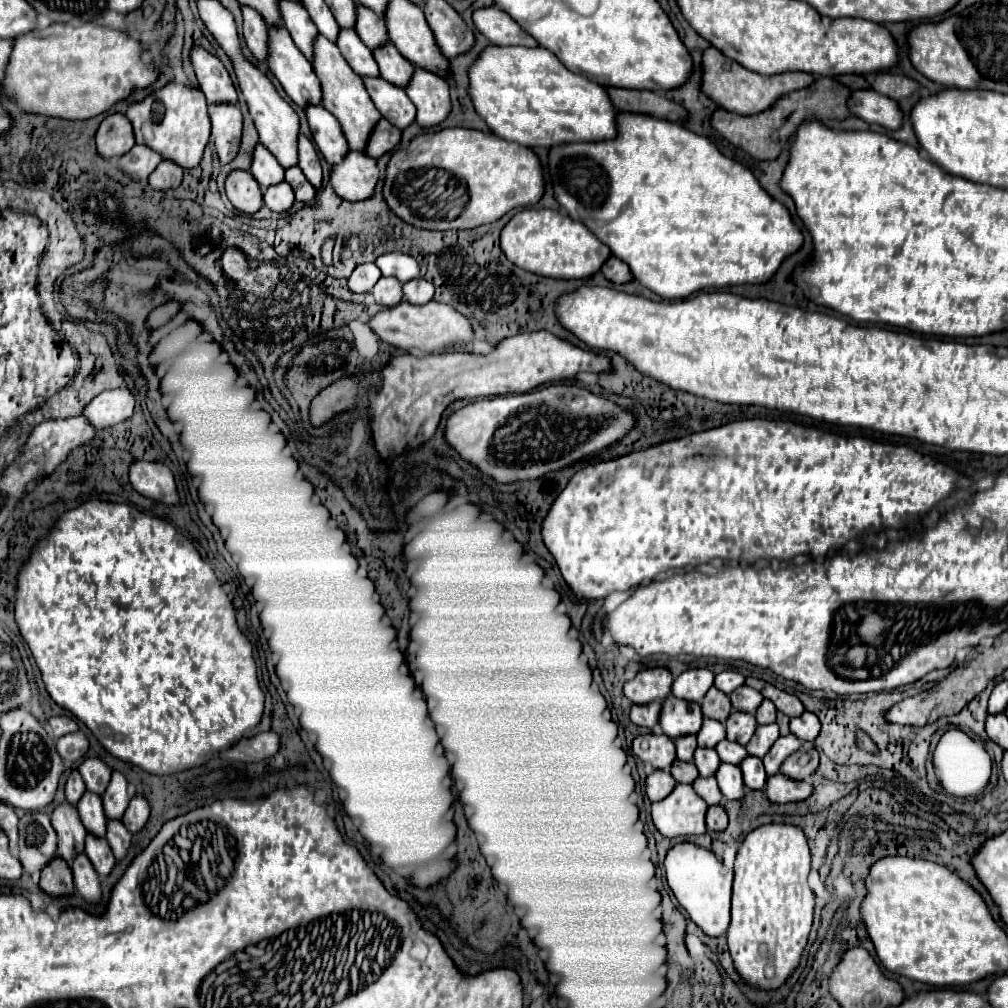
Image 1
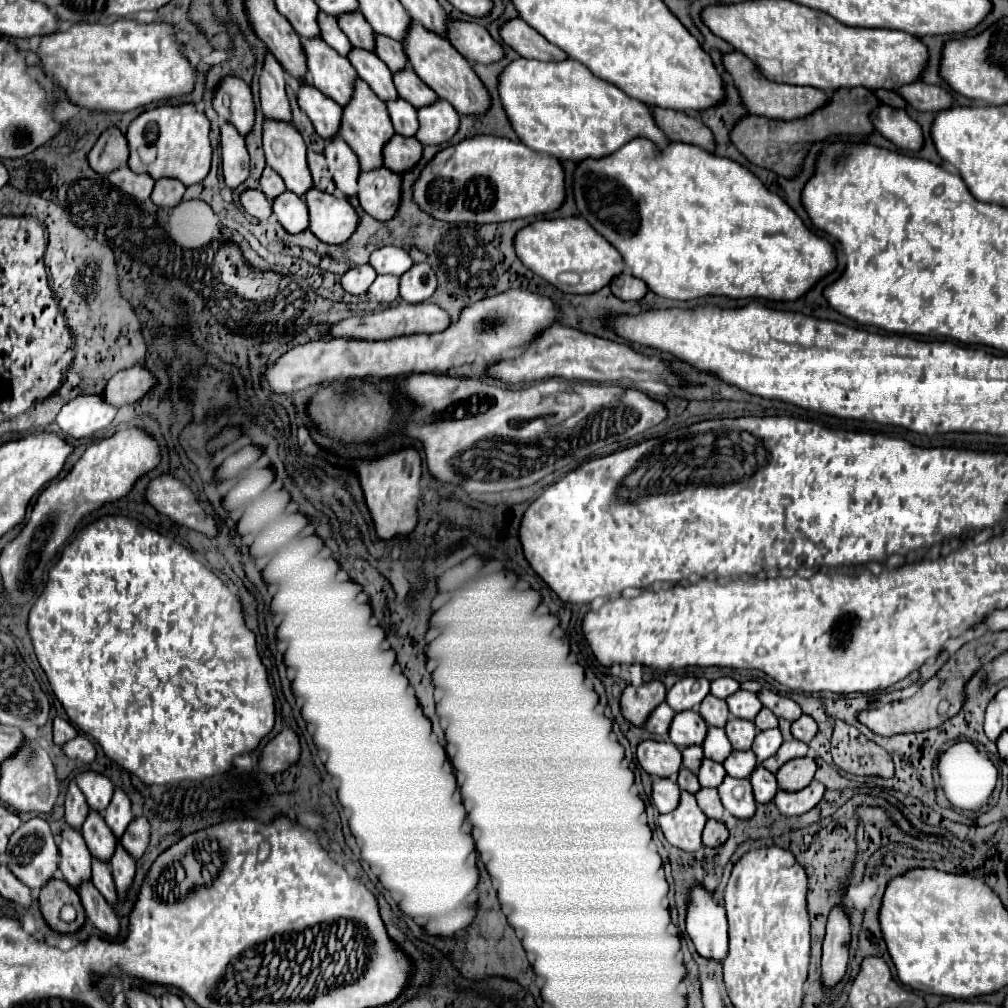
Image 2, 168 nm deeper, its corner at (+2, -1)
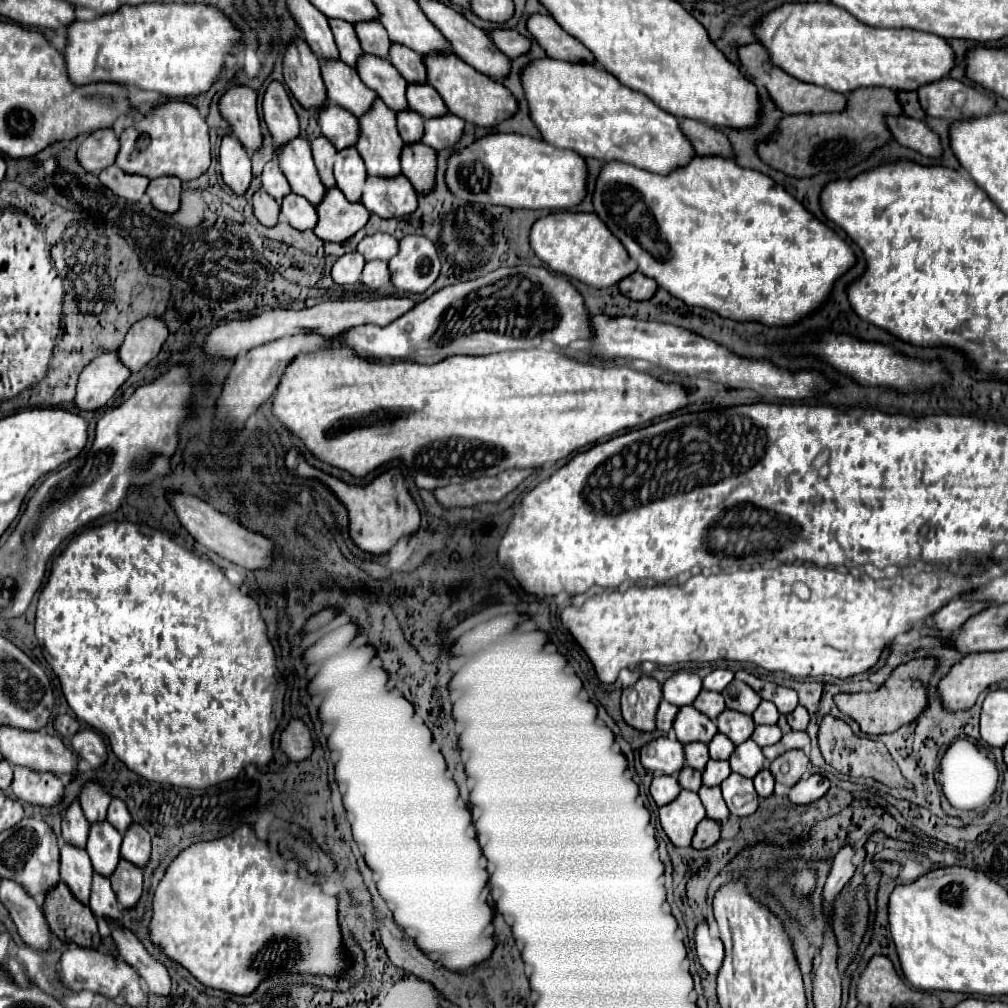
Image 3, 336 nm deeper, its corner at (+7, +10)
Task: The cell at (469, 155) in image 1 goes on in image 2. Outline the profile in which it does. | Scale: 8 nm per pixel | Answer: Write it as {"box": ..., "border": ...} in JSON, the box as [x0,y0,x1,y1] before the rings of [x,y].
{"box":[412,136,564,222],"border":[[[472,136],[440,150],[412,186],[412,200],[434,220],[506,222],[556,210],[564,200],[564,172],[558,158],[534,152],[520,142],[496,136]]]}

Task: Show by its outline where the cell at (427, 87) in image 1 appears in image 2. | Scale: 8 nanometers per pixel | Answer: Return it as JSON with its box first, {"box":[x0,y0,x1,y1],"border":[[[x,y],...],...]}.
{"box":[416,98,458,144],"border":[[[438,98],[436,102],[418,108],[418,122],[420,128],[416,138],[422,144],[442,144],[456,134],[458,112],[450,102]]]}

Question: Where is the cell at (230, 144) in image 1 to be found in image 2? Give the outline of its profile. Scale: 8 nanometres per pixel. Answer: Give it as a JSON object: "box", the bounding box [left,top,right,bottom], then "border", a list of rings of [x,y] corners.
{"box":[220,124,248,188],"border":[[[232,124],[220,126],[220,148],[222,148],[222,172],[230,188],[236,188],[248,176],[248,150],[242,134]]]}

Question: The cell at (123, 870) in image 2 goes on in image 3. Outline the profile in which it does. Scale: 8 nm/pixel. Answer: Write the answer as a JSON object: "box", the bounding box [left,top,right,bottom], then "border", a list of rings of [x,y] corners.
{"box":[111,861,143,909],"border":[[[119,861],[115,873],[111,875],[111,887],[123,907],[127,909],[135,907],[143,893],[141,869],[135,865],[129,865],[129,861]]]}

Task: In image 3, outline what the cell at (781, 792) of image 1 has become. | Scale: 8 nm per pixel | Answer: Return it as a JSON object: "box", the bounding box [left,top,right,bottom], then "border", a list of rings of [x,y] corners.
{"box":[789,775,831,805],"border":[[[809,775],[807,779],[801,779],[797,785],[791,787],[789,799],[797,805],[807,805],[817,799],[821,799],[831,787],[831,781],[823,775]]]}

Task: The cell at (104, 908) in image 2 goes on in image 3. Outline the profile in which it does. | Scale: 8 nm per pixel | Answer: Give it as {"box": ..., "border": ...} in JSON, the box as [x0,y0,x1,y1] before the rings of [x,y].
{"box":[109,923,171,995],"border":[[[111,923],[109,927],[111,927],[111,935],[117,943],[119,955],[125,959],[125,963],[129,963],[135,969],[135,973],[141,977],[145,989],[155,995],[169,995],[171,979],[169,979],[165,965],[155,961],[131,931],[127,931],[127,929],[119,931],[117,923]]]}

